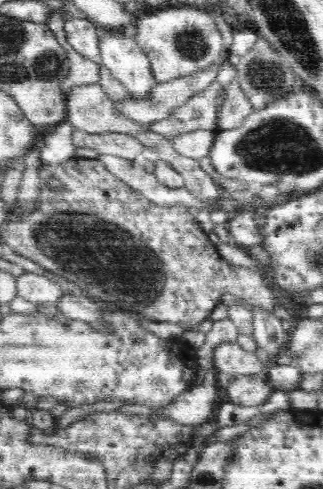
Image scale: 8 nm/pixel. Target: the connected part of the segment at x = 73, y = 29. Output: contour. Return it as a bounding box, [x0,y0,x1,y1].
[64,18,102,64]

